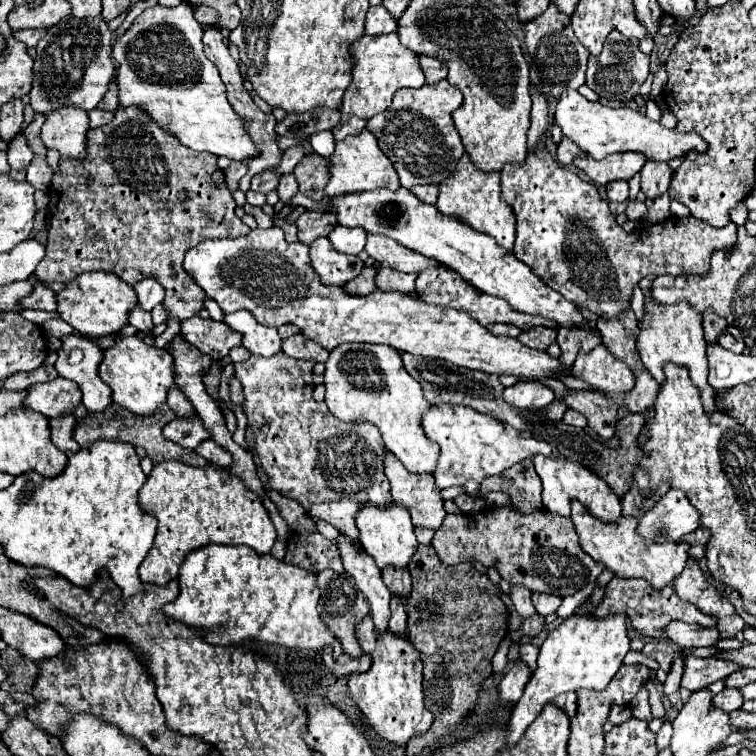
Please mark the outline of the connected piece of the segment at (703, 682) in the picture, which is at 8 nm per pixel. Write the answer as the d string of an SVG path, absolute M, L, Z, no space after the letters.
M687 655L685 657L685 671L683 671L683 679L681 679L681 687L687 687L689 691L695 689L705 689L711 683L729 677L729 673L735 673L743 669L741 665L733 663L733 661L725 661L719 657L711 657L711 659L699 659L695 655Z

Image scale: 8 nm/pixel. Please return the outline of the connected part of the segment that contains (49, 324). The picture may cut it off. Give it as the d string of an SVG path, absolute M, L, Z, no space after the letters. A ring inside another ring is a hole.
M47 319L43 323L43 331L47 335L51 335L51 337L57 337L57 339L63 339L63 335L73 333L73 329L63 319Z

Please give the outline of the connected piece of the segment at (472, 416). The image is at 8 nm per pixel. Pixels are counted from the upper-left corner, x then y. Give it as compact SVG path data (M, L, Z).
M433 405L421 417L421 427L425 435L435 441L441 451L437 459L437 469L433 473L437 488L443 490L451 486L462 486L465 481L477 481L491 475L499 475L517 461L531 459L537 453L557 457L557 449L549 442L530 437L523 439L517 429L509 427L503 421L497 421L489 415L483 415L467 405Z

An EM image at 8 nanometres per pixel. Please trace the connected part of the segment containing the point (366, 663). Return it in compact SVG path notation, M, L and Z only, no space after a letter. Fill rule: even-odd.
M339 655L335 659L333 665L333 673L337 673L339 677L347 677L355 671L369 671L371 669L371 657L369 655L361 655L361 657L349 657L349 655Z

